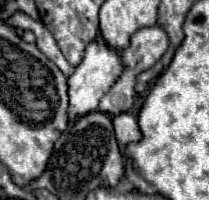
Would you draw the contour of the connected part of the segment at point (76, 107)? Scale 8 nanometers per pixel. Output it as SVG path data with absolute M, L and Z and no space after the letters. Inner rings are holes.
M93 41L87 45L83 61L75 67L73 75L67 79L69 83L69 111L67 117L69 121L77 121L79 117L91 113L97 109L101 97L109 91L109 87L115 83L115 79L121 73L121 61L119 61L119 53L109 49L103 41Z

